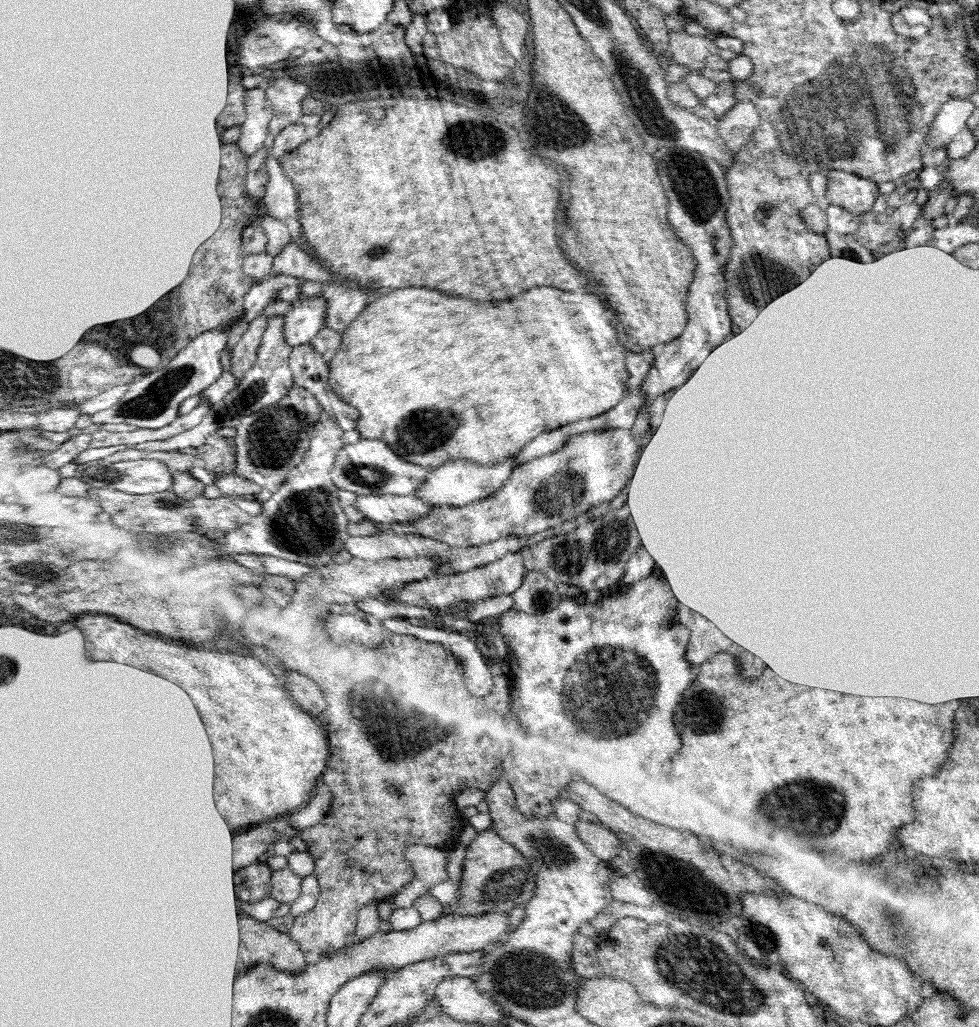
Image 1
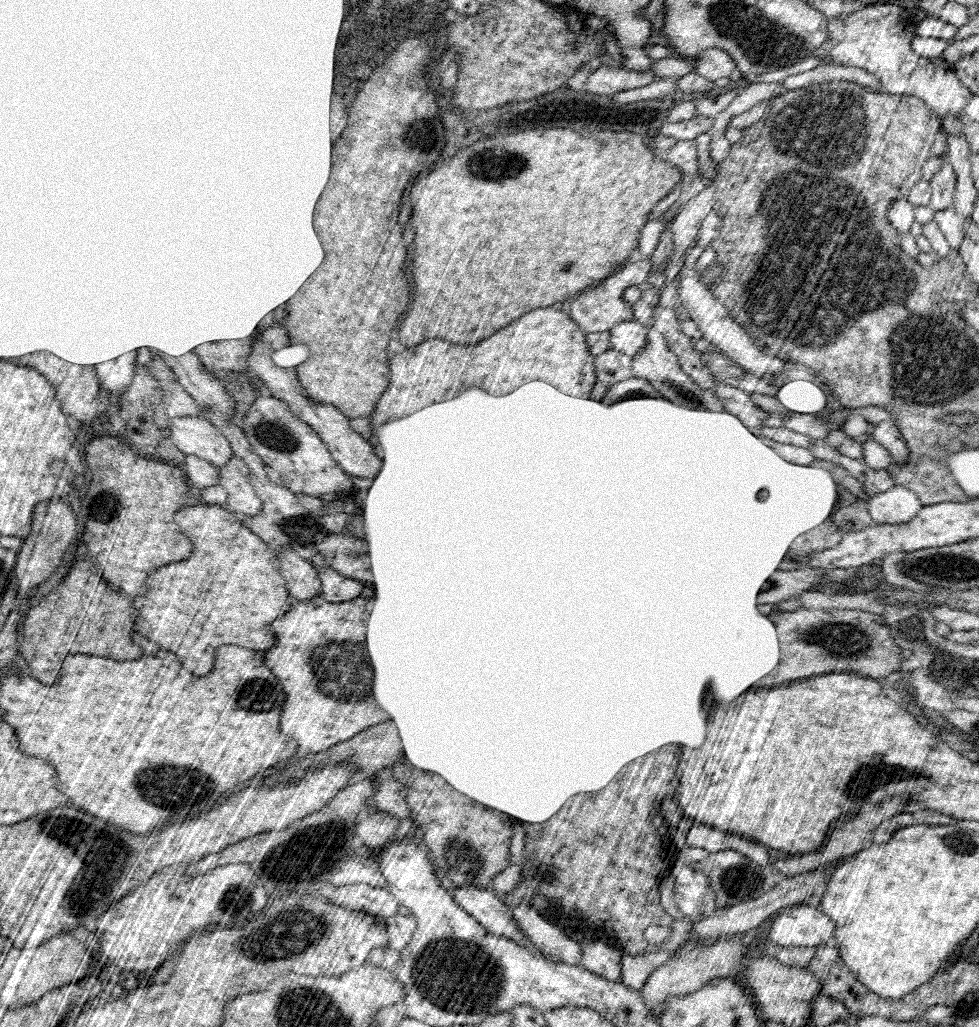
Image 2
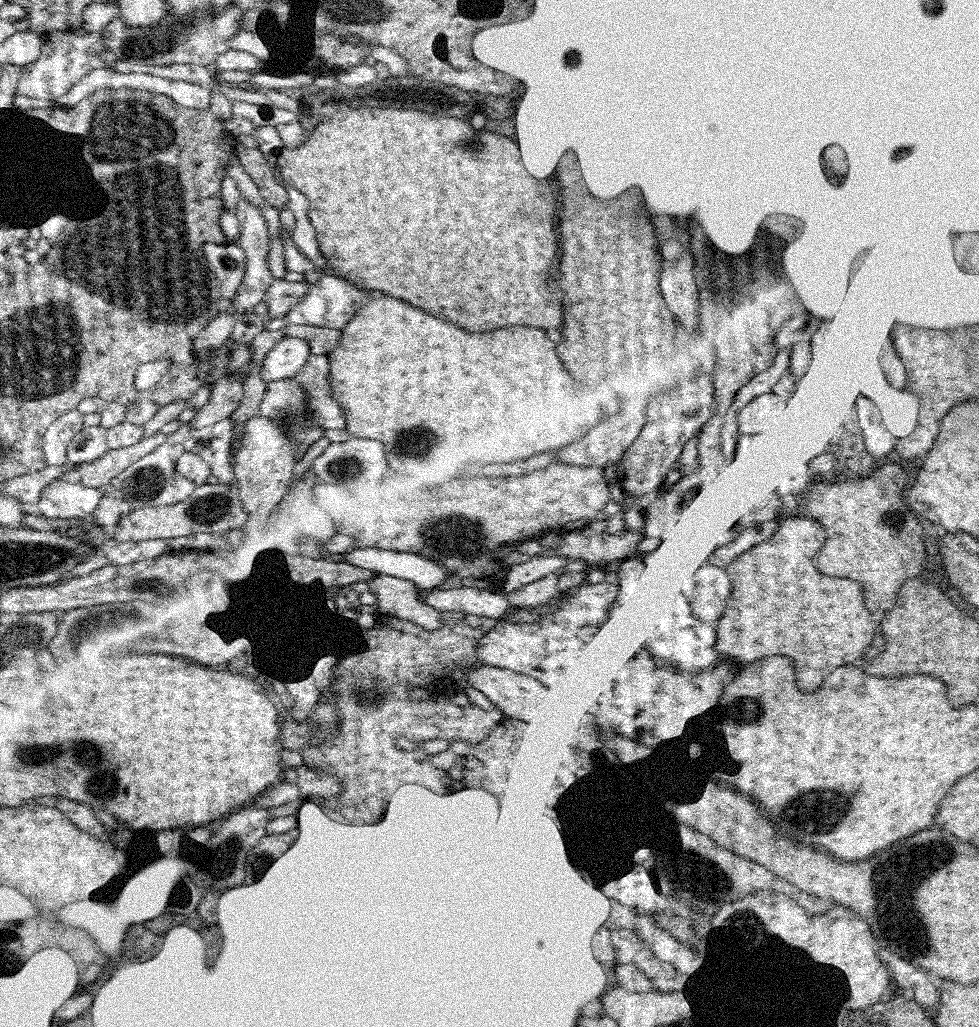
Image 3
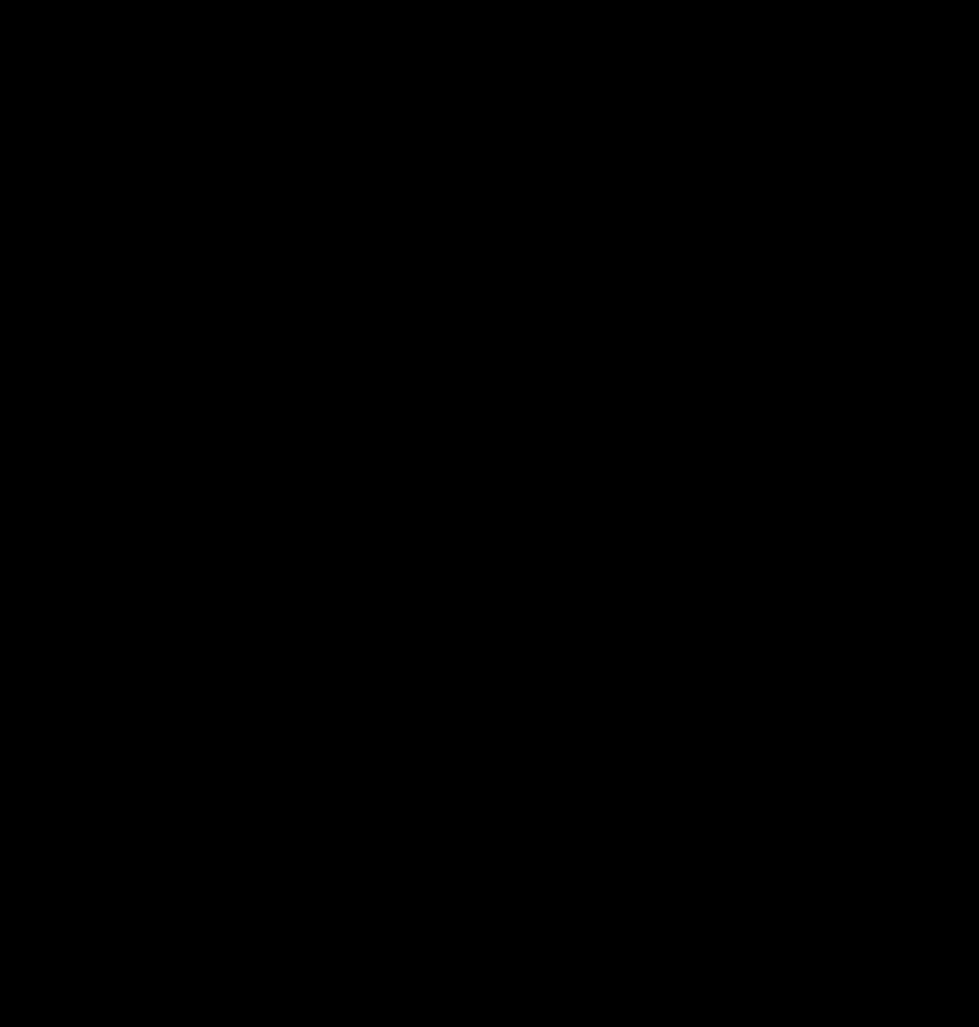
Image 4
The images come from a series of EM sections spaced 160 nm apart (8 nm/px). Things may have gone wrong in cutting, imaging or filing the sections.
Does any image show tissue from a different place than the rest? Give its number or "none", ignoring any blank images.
none

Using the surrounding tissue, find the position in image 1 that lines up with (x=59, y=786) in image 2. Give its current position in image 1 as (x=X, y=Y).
(x=909, y=816)

